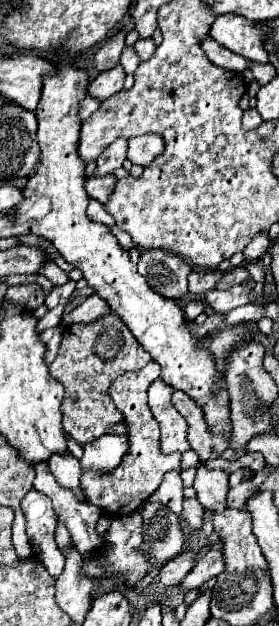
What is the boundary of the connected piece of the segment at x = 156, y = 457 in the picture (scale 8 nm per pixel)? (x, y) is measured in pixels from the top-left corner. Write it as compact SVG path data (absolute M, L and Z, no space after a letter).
M149 362L145 368L141 368L137 372L127 372L123 376L119 376L107 390L115 408L123 414L123 422L127 426L129 450L113 472L99 472L99 470L83 472L81 474L81 492L89 504L97 504L103 512L107 512L111 516L125 516L125 514L139 510L147 502L147 498L159 488L163 474L169 470L179 470L179 466L181 466L179 452L173 452L173 454L161 452L159 424L155 422L155 418L147 406L147 388L157 378L159 378L159 364Z

